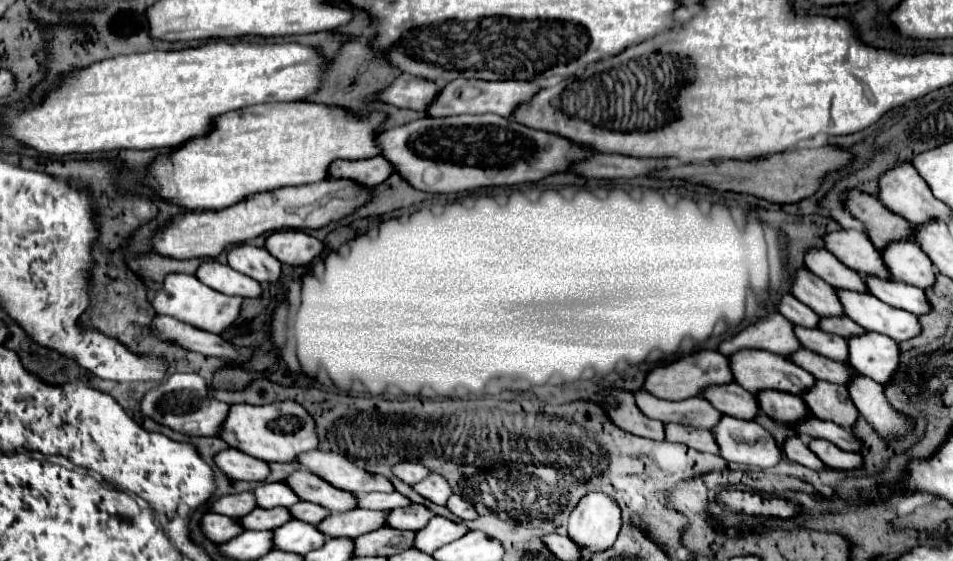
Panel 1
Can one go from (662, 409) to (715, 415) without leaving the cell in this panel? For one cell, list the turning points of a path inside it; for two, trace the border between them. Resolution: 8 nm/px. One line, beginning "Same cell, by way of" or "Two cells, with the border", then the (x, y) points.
Same cell, by way of (711, 414)

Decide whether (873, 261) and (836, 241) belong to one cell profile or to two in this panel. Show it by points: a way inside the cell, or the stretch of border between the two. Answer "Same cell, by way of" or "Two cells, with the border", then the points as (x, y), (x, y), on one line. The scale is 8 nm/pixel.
Same cell, by way of (856, 247)

